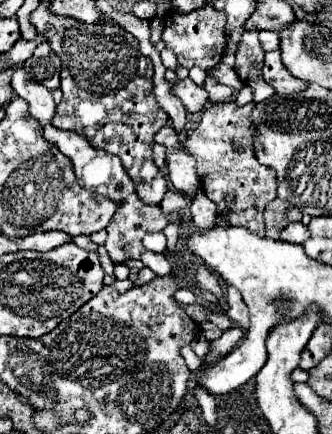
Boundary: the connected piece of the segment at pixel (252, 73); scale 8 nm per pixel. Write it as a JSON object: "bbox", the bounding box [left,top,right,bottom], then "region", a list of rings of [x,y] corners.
{"bbox":[234,30,274,102],"region":[[[248,30],[238,44],[234,70],[240,80],[254,90],[254,102],[262,102],[274,94],[272,86],[262,78],[262,62],[264,50],[258,40],[258,30]]]}

